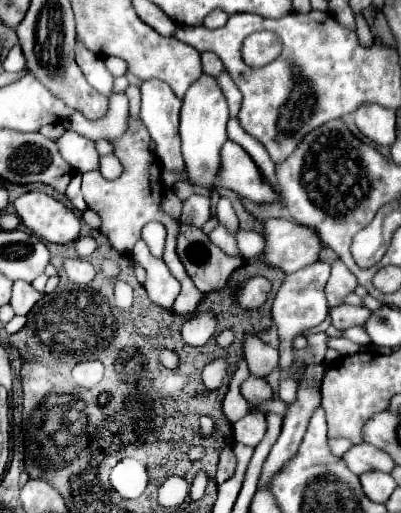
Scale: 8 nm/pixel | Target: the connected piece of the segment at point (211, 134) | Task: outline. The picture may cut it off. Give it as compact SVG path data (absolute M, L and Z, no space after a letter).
M203 74L197 82L193 82L183 98L181 106L181 148L183 148L183 158L185 166L189 170L189 178L193 184L209 188L213 192L212 202L219 200L219 194L211 188L211 182L217 176L219 170L219 150L223 142L227 140L227 126L229 120L229 110L227 110L227 100L221 94L221 88L217 86L215 76Z

